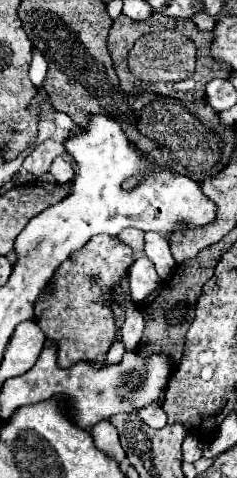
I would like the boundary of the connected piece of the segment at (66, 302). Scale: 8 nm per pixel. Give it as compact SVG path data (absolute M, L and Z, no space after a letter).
M111 235L91 237L83 249L71 253L53 275L51 291L45 287L35 301L35 323L45 333L45 345L57 347L57 365L71 367L79 361L101 363L109 347L119 341L115 315L111 311L111 293L127 275L135 253L123 241Z

